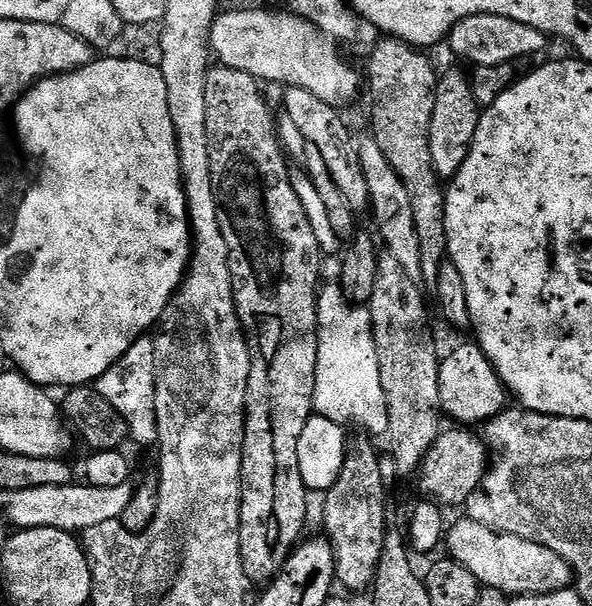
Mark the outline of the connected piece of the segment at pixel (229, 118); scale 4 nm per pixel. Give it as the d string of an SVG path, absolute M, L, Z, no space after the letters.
M219 65L213 66L204 82L204 97L206 99L206 125L208 134L208 164L212 174L212 192L216 202L218 221L222 229L222 237L226 241L228 250L228 268L232 274L232 301L236 304L236 317L248 338L248 350L252 356L250 377L248 378L248 392L244 394L244 448L242 449L242 465L240 466L240 503L239 503L239 553L244 566L244 577L249 584L260 583L267 585L279 575L292 554L294 548L301 542L305 534L304 522L308 519L308 498L310 492L304 486L302 473L298 469L298 437L302 437L302 425L314 413L312 398L314 397L314 381L316 380L316 297L321 286L320 259L322 252L315 240L314 232L303 211L302 202L296 196L293 180L288 180L288 171L284 168L286 155L277 138L277 124L274 115L268 112L264 99L260 96L261 88L257 80L251 75L242 73L238 69L230 69Z

